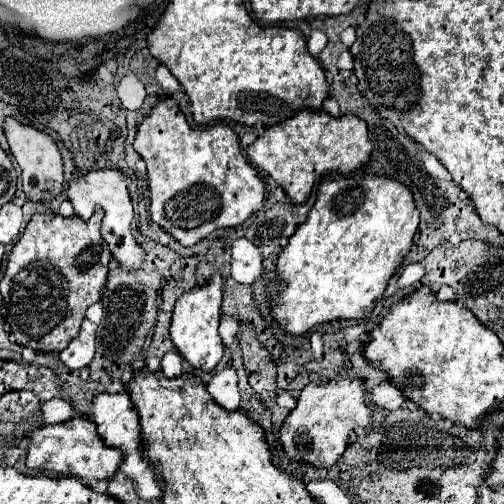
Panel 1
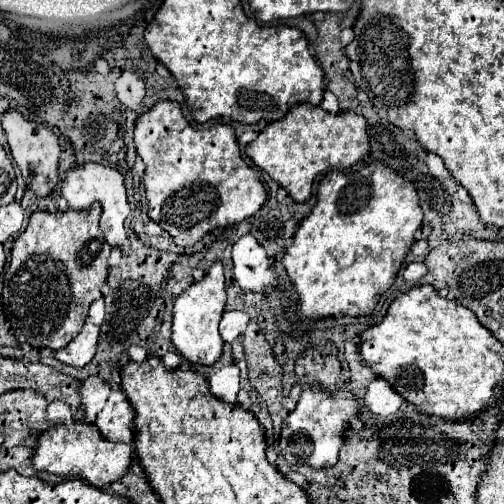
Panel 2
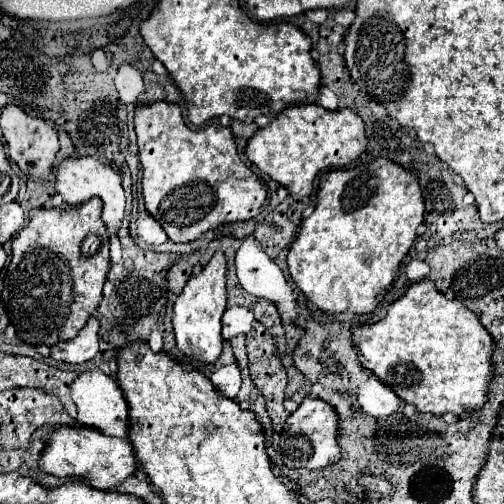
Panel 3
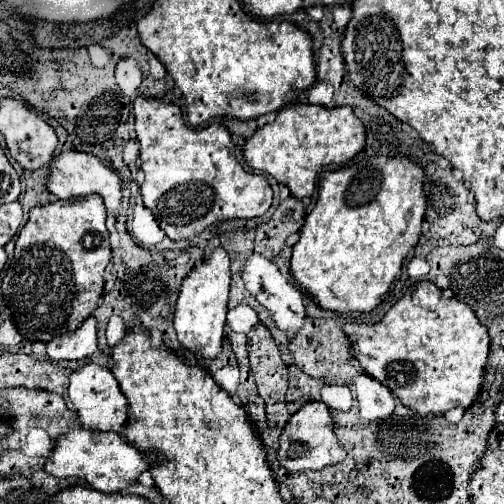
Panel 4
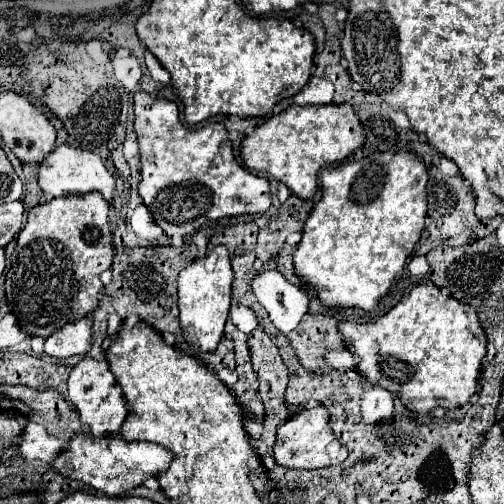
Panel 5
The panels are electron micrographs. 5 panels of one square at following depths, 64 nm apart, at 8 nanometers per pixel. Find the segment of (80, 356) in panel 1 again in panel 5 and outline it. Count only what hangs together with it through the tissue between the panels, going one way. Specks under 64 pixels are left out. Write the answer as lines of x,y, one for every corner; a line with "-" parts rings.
80,318
66,324
58,332
46,338
44,352
54,358
68,358
74,354
86,354
92,344
92,318

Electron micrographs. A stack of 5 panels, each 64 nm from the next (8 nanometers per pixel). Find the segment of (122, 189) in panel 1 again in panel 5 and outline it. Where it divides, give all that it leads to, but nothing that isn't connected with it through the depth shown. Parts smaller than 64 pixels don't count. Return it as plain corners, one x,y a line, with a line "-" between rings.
70,144
56,146
40,164
38,164
38,184
50,196
66,196
66,194
86,194
100,192
108,202
114,198
116,180
102,164
100,156
82,148
74,148

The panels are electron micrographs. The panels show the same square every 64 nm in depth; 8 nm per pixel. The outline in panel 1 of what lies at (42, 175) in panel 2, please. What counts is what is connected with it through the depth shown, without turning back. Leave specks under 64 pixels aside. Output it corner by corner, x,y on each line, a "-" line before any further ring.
8,116
4,120
4,134
8,138
10,152
20,166
22,188
24,188
26,198
36,200
36,202
50,202
50,200
58,198
60,194
64,194
66,188
64,188
62,158
60,158
60,150
58,150
56,142
52,140
52,136
48,136
46,132
42,132
34,126
26,126
12,116

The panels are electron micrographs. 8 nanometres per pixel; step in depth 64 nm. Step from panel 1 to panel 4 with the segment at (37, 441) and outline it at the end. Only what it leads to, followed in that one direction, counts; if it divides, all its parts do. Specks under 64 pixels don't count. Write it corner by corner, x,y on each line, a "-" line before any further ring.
72,430
68,436
60,436
52,456
46,460
44,470
56,478
82,478
94,490
114,494
126,490
138,480
144,470
164,462
160,452
144,452
134,444
126,442
114,432
92,432
92,430

